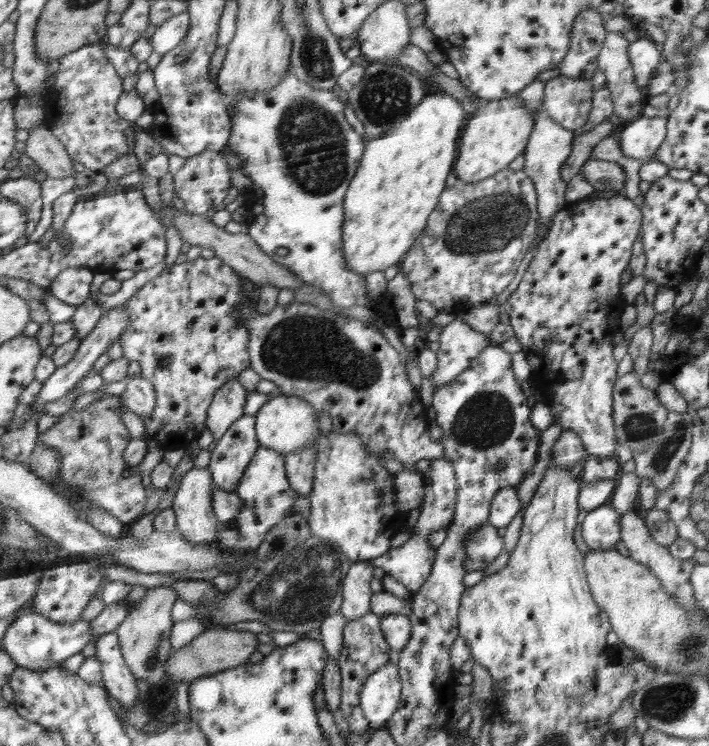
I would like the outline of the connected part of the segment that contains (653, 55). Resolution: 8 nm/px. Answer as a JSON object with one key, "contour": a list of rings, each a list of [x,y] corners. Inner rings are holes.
{"contour":[[[644,34],[631,42],[631,65],[634,67],[638,87],[643,92],[660,65],[660,50],[656,48],[656,45],[651,38]]]}

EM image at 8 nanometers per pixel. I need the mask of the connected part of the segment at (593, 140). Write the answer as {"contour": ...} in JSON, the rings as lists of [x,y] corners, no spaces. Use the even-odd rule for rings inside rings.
{"contour":[[[604,121],[595,126],[590,132],[584,132],[575,136],[572,140],[572,152],[560,168],[560,177],[566,182],[570,181],[581,170],[581,166],[587,161],[590,152],[606,135],[610,135],[614,123]]]}

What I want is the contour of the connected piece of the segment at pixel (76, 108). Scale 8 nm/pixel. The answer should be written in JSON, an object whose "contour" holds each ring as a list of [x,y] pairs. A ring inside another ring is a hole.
{"contour":[[[101,43],[67,54],[55,66],[54,87],[45,98],[46,128],[60,140],[71,156],[90,170],[100,172],[107,164],[134,150],[134,121],[123,119],[116,110],[123,79],[106,57]]]}

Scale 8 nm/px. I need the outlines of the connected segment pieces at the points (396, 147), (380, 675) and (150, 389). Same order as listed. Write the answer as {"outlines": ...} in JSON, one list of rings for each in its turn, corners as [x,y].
{"outlines":[[[[447,91],[436,92],[426,95],[394,128],[368,141],[343,200],[343,258],[358,275],[399,265],[414,247],[439,204],[444,182],[459,156],[454,138],[461,138],[464,113],[460,99]]],[[[388,663],[373,672],[361,688],[359,705],[372,730],[383,727],[399,708],[402,682],[399,666]]],[[[142,376],[127,380],[126,389],[120,395],[121,403],[139,417],[150,417],[155,410],[155,401],[158,400],[154,383]]]]}

